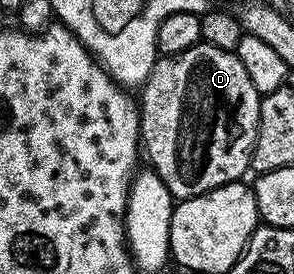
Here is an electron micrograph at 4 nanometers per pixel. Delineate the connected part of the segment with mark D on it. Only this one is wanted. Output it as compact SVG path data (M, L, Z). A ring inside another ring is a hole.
M201 42L192 49L184 49L179 55L159 58L142 84L140 94L140 143L145 158L146 155L150 158L149 166L155 175L167 174L166 130L170 130L168 186L175 200L191 199L220 185L239 182L245 176L242 174L251 170L250 155L258 136L262 100L235 52Z

